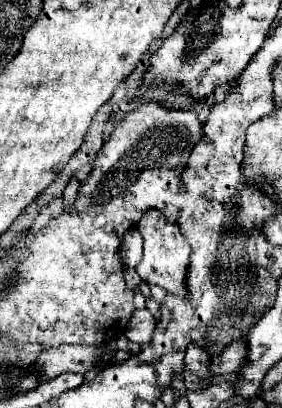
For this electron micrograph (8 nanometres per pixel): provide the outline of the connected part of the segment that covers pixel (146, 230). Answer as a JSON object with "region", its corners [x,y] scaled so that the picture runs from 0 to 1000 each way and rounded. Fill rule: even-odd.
{"region":[[[528,512],[479,551],[479,561],[500,571],[514,591],[514,620],[500,645],[486,650],[493,679],[514,684],[528,699],[585,703],[613,723],[649,723],[649,674],[663,664],[663,635],[677,625],[677,605],[635,561],[635,547],[599,542],[564,512]]]}

